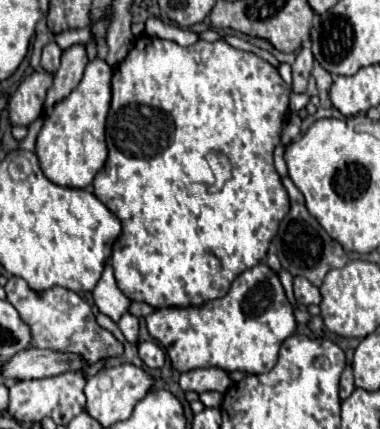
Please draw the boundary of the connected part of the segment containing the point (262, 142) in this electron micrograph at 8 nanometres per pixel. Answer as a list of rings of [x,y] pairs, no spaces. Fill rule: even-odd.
[[[140,36],[134,42],[134,48],[118,64],[118,68],[114,70],[114,76],[112,76],[112,106],[110,106],[108,124],[106,124],[108,160],[106,160],[104,168],[98,172],[98,176],[94,178],[94,194],[122,222],[122,234],[120,234],[118,242],[114,244],[110,263],[114,268],[118,288],[130,300],[146,302],[154,308],[198,306],[198,304],[204,304],[208,300],[224,296],[236,276],[240,276],[244,270],[256,266],[258,262],[262,262],[266,258],[268,244],[274,238],[274,234],[278,232],[280,220],[290,210],[288,194],[286,194],[286,190],[280,182],[280,176],[272,164],[272,152],[280,144],[280,132],[282,132],[282,124],[284,124],[284,118],[288,112],[288,92],[290,92],[290,88],[284,84],[284,80],[280,78],[276,68],[272,68],[268,62],[254,56],[252,52],[232,48],[226,42],[198,40],[196,44],[186,46],[186,48],[178,46],[176,42],[160,40],[154,36]],[[210,152],[218,152],[218,154],[228,156],[230,166],[232,166],[232,176],[230,176],[230,180],[226,180],[226,184],[222,186],[220,192],[208,192],[208,186],[214,184],[214,174],[212,174],[212,168],[208,166],[208,160],[206,160],[206,156]]]

